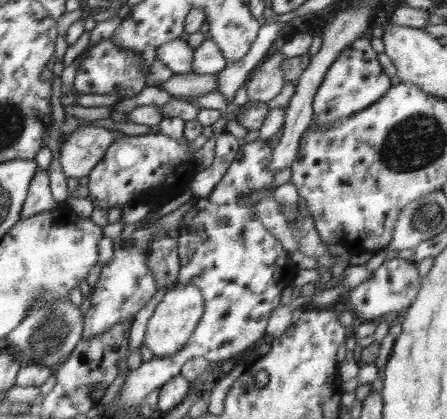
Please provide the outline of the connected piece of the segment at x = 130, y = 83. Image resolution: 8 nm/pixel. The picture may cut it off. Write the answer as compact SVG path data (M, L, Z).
M104 39L94 47L83 53L82 61L76 71L76 80L73 87L76 91L86 95L120 95L122 99L132 99L142 89L147 87L148 76L142 71L140 63L134 59L132 50L122 51L114 39Z

